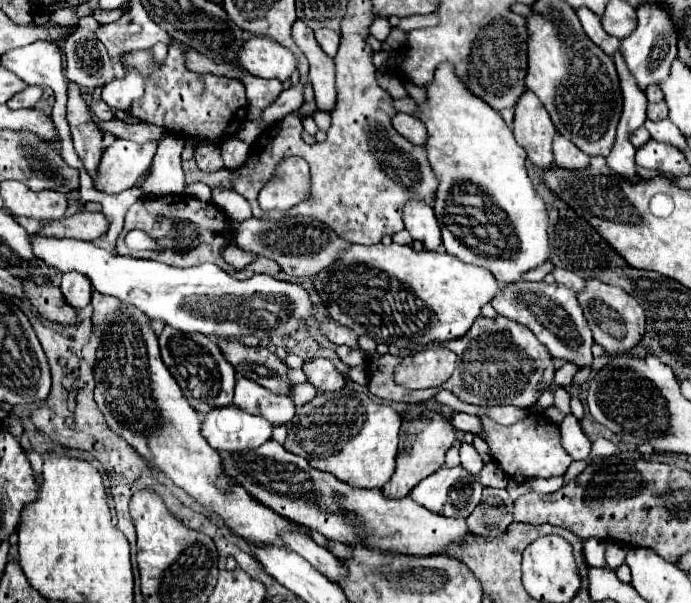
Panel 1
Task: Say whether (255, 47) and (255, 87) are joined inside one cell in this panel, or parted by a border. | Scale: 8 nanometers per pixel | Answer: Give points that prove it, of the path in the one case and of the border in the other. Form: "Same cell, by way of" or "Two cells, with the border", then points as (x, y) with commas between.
Two cells, with the border (246, 73), (250, 73), (252, 74), (252, 76), (257, 76), (266, 80), (276, 79), (283, 83)

